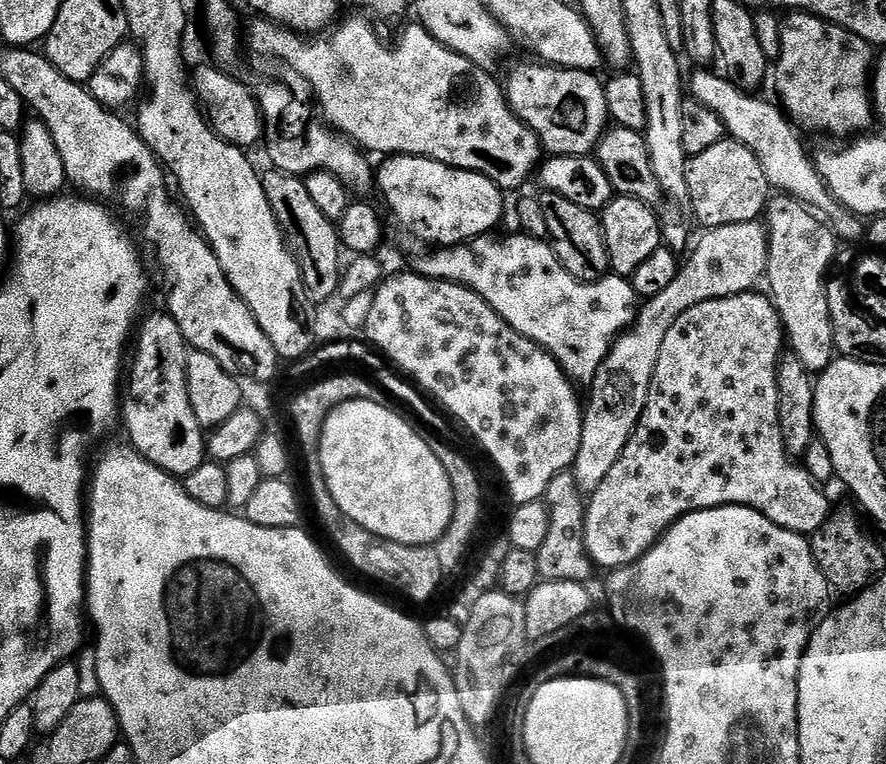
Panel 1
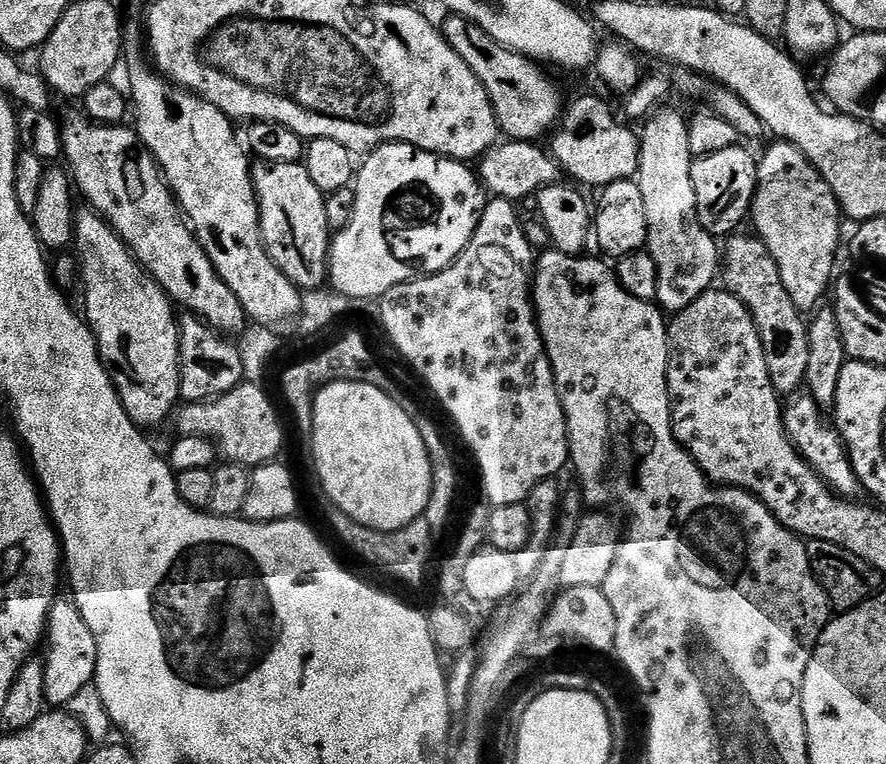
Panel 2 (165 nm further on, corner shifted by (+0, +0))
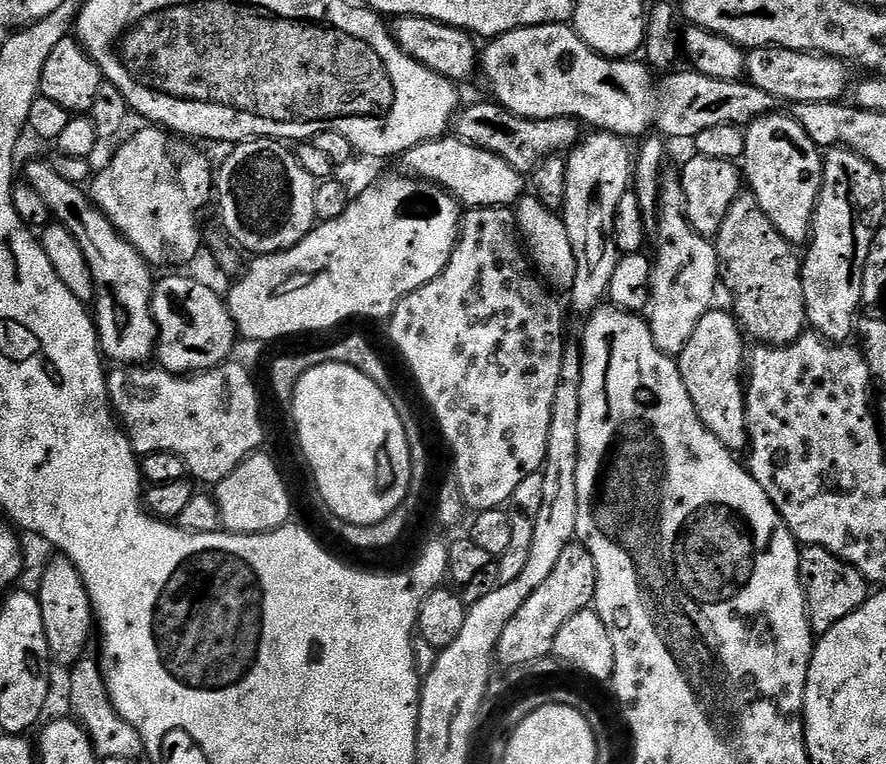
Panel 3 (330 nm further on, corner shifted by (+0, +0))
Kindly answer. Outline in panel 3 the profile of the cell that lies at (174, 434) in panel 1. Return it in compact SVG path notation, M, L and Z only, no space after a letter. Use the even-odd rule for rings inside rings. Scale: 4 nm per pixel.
M37 158L23 165L23 179L50 206L53 217L66 228L74 238L78 238L78 246L82 246L82 254L86 254L86 266L90 266L90 274L94 278L94 319L96 321L96 335L100 338L101 353L109 361L115 362L120 366L144 366L153 359L156 351L156 323L152 317L152 285L154 283L153 269L148 261L140 256L140 252L129 242L121 232L108 221L106 214L100 211L100 207L92 201L91 195L81 185L74 182L66 182L58 170L54 170L51 163Z

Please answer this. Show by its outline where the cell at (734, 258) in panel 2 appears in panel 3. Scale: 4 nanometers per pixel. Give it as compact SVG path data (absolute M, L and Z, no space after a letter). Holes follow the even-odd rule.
M742 194L736 199L722 221L722 230L718 230L714 243L722 265L722 284L732 295L730 308L741 329L751 339L753 336L759 345L769 348L793 344L804 335L808 315L802 294L801 257L797 249L782 238L774 222L766 218L754 197Z

